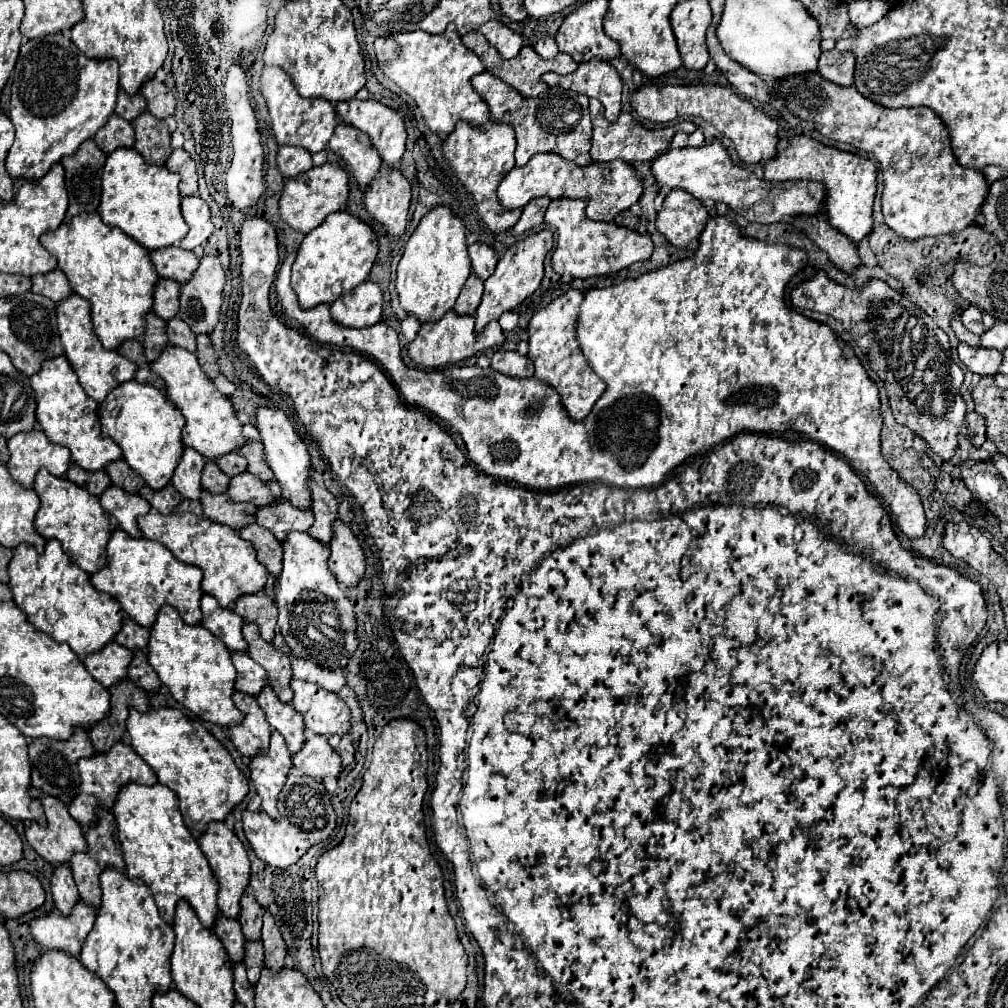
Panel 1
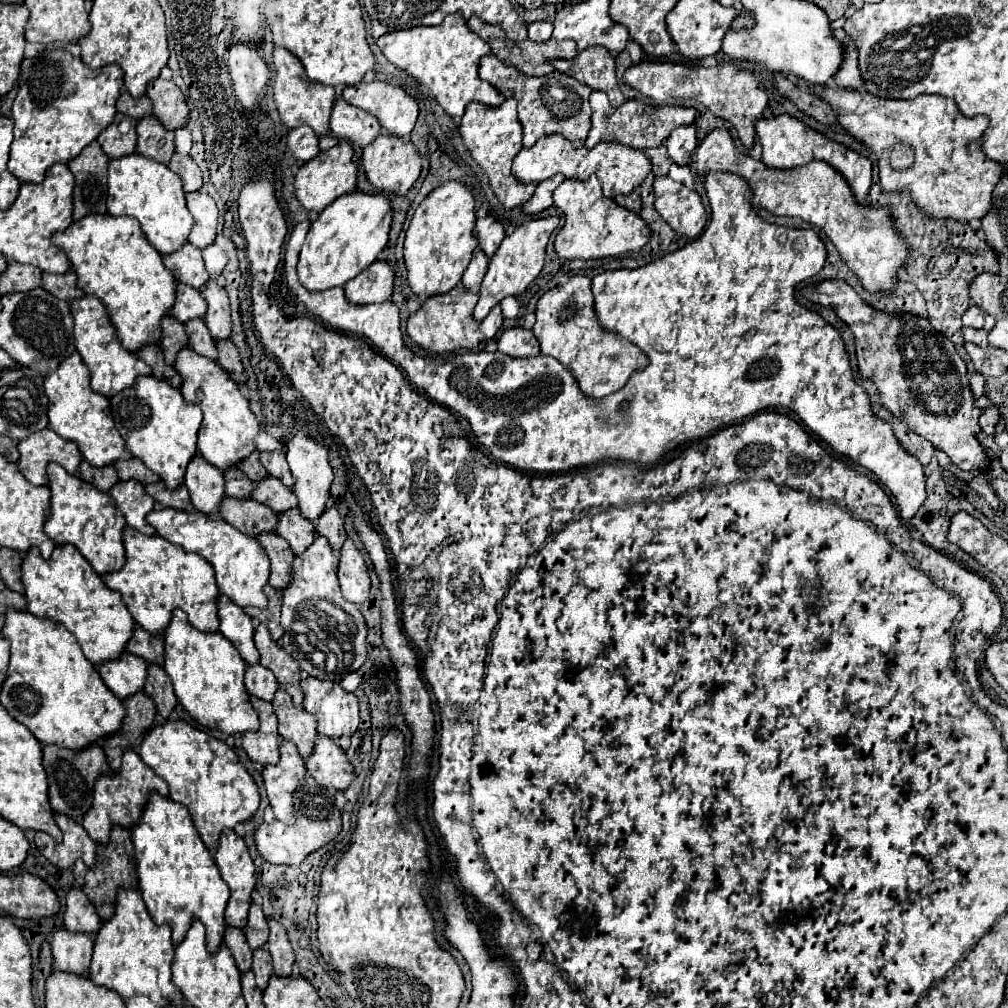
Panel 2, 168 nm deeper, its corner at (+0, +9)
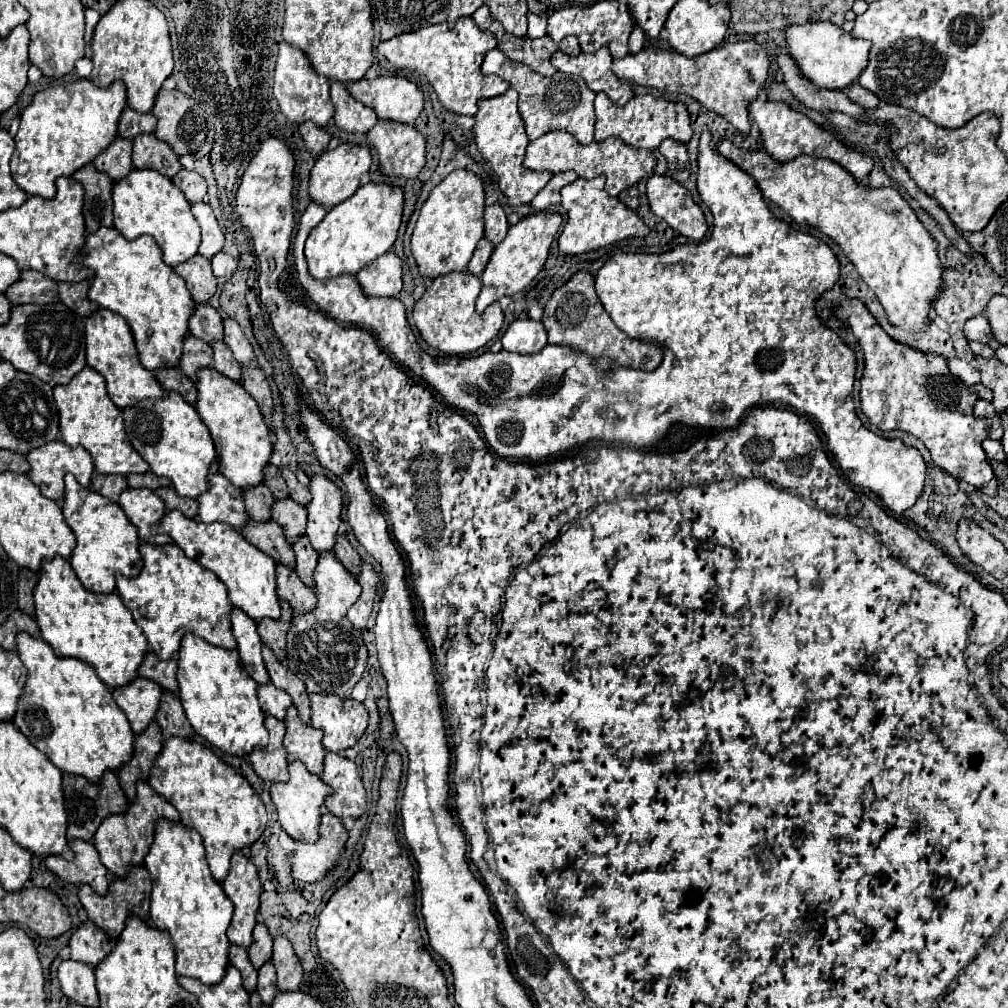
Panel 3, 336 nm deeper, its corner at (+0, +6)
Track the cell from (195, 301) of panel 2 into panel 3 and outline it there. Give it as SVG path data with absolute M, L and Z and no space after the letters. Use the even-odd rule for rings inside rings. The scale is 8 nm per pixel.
M196 304L188 322L190 334L202 338L204 342L222 340L222 318L210 304Z

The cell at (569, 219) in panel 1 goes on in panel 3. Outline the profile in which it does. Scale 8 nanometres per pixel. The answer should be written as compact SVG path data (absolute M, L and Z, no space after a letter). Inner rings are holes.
M596 176L592 180L578 178L576 182L564 186L560 190L562 194L562 206L568 214L568 222L558 238L558 250L560 254L586 254L594 252L598 248L616 244L626 238L646 238L648 236L648 226L638 218L634 210L624 206L618 198L612 198L604 190L606 176Z

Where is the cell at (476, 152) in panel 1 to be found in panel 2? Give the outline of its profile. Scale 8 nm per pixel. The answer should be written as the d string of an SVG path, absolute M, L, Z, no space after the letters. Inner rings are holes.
M506 99L498 107L486 107L486 105L476 103L476 101L468 103L466 113L462 117L462 123L460 123L460 135L462 135L464 143L466 143L466 147L470 149L472 157L480 163L480 167L488 175L492 191L498 195L498 199L504 203L506 209L518 207L518 205L526 203L534 195L536 183L524 185L514 175L510 179L512 159L522 149L522 125L520 125L518 115L516 115L516 101L514 99Z

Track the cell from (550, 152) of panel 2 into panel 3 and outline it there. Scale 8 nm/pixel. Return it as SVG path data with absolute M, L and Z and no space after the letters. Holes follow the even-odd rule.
M556 130L556 132L544 134L542 138L538 138L536 142L532 142L528 146L522 166L528 168L528 170L534 170L534 172L546 170L546 172L552 172L552 174L572 170L580 178L594 178L598 174L606 174L606 178L608 178L606 192L610 196L618 196L622 190L634 186L646 174L650 174L656 166L656 158L648 150L634 150L632 146L624 146L624 142L620 138L608 138L608 140L602 140L602 142L592 142L588 146L582 146L568 132Z

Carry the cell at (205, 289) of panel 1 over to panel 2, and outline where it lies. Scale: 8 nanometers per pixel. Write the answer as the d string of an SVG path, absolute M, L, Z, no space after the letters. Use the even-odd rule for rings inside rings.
M208 281L204 287L204 299L208 303L208 313L204 317L204 323L208 325L214 339L230 339L232 335L232 319L230 319L230 301L216 281Z

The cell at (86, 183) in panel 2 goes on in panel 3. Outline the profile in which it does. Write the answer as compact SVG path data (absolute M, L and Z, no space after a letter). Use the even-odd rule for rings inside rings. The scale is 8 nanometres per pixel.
M90 162L74 172L74 178L84 186L84 220L86 232L98 230L98 226L112 226L112 178L98 172Z

